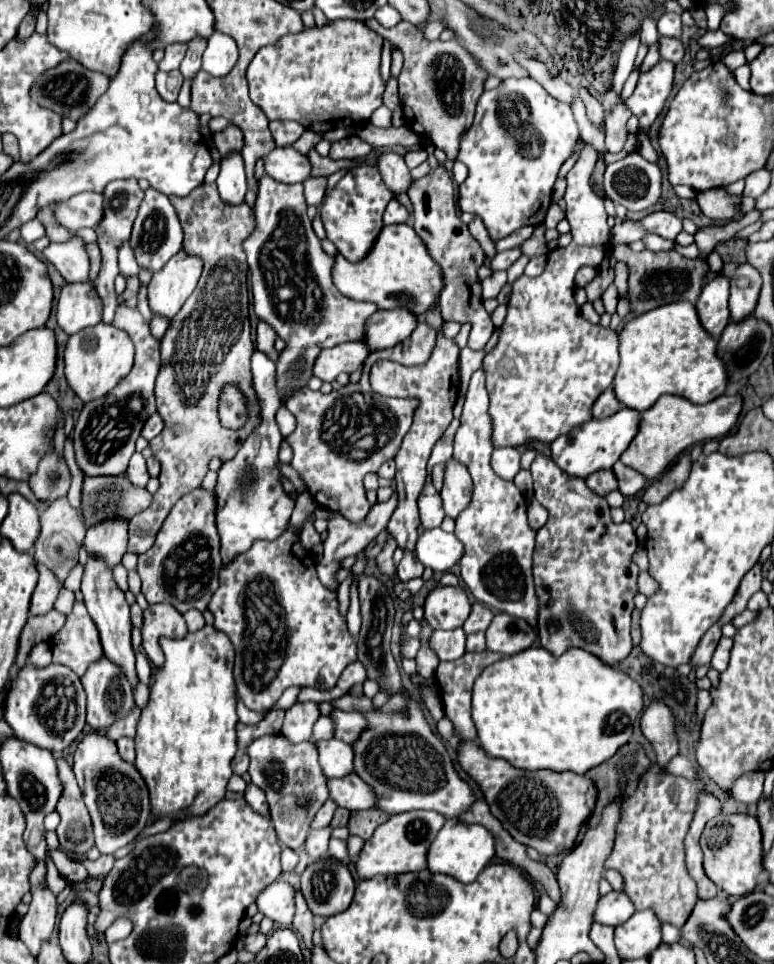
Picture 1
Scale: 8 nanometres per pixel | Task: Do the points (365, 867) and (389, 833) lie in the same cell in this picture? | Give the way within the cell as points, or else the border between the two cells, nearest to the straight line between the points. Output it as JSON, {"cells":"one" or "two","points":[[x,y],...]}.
{"cells":"one","points":[[379,850]]}

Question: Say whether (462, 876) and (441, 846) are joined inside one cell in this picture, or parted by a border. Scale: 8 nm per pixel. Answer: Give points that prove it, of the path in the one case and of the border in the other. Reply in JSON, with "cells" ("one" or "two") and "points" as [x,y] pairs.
{"cells":"one","points":[[456,863]]}

